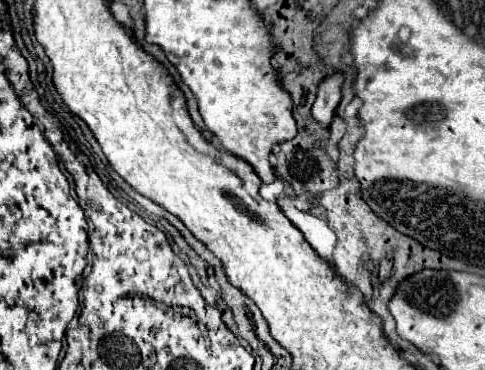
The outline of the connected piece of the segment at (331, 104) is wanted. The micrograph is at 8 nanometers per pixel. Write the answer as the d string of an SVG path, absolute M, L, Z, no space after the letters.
M332 74L330 78L322 80L318 84L318 98L312 106L312 118L322 126L330 128L334 120L336 106L340 102L340 86L342 86L342 74Z

